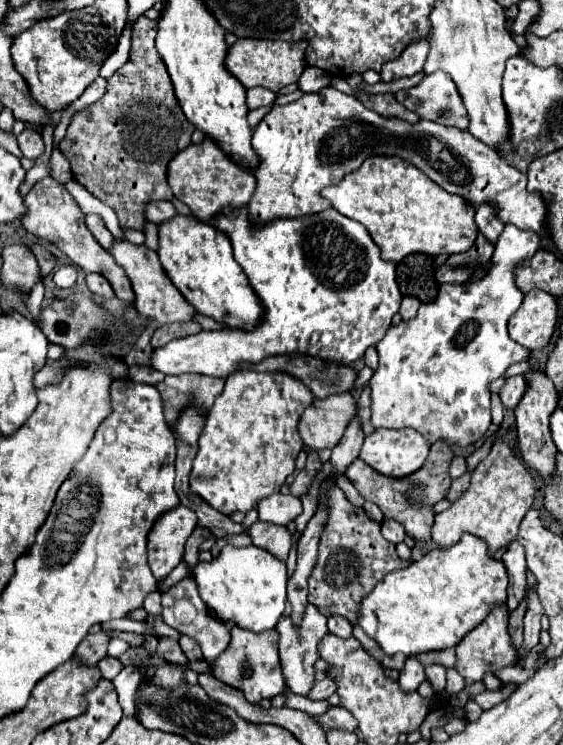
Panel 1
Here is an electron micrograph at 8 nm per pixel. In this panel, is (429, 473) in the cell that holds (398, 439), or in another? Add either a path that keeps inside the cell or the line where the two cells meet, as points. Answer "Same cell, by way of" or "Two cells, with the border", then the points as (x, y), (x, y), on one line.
Two cells, with the border (359, 458), (367, 463), (369, 467), (375, 469), (377, 473), (381, 473), (381, 475), (402, 479), (423, 467), (429, 456), (430, 446)

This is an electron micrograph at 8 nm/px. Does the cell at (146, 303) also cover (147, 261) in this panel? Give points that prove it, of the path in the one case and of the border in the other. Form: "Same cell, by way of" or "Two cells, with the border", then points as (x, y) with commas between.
Same cell, by way of (144, 282)

